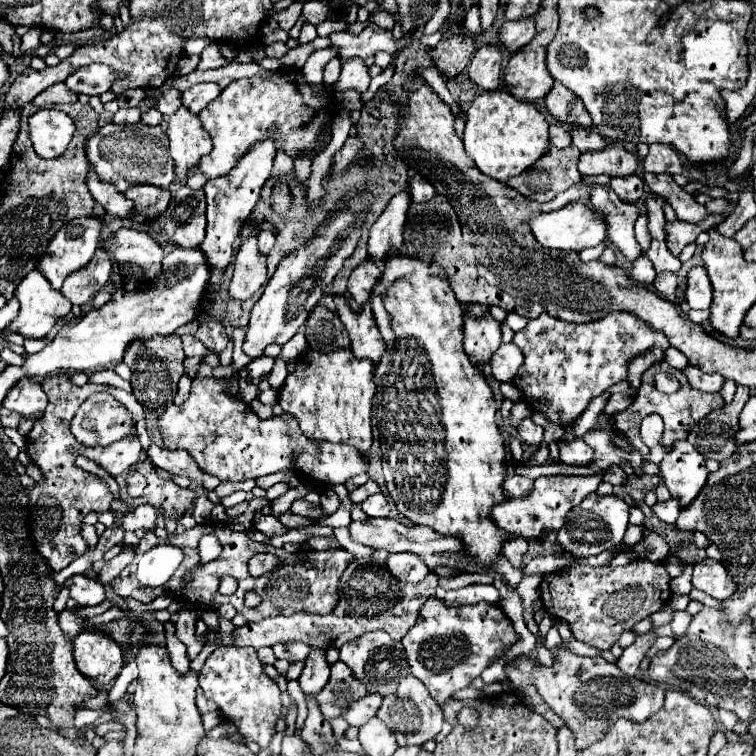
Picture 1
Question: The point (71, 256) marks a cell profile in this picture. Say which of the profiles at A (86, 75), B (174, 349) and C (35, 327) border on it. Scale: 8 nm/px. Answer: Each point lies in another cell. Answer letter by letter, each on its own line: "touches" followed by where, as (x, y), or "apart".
A: apart
B: apart
C: touches (47, 280)

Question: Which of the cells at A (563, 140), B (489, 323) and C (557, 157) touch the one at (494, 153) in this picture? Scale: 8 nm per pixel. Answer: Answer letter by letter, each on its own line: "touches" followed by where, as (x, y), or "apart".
A: touches (548, 133)
B: apart
C: touches (530, 166)

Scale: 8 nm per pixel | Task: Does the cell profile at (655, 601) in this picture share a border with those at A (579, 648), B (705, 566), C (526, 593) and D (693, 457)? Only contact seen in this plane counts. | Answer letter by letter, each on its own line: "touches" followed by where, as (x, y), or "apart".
A: touches (588, 644)
B: apart
C: touches (539, 587)
D: apart

